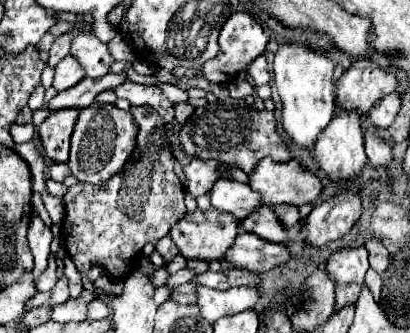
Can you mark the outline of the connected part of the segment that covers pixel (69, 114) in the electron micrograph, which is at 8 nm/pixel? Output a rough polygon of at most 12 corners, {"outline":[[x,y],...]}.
{"outline":[[79,108],[49,112],[39,126],[45,158],[67,162]]}

